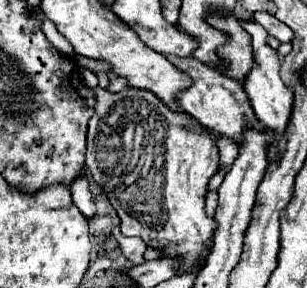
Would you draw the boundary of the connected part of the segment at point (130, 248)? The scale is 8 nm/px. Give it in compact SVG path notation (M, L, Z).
M118 235L118 245L122 249L122 255L132 261L134 265L140 265L144 261L142 253L146 251L146 243L140 237L122 237Z

